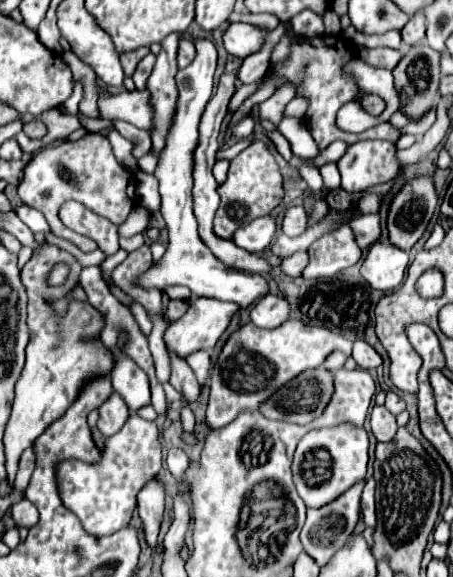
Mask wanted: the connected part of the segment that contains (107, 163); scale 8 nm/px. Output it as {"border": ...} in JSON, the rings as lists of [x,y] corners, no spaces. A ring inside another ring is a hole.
{"border":[[[86,133],[78,141],[58,143],[34,153],[32,161],[24,169],[22,183],[18,185],[18,195],[24,205],[38,209],[46,217],[50,229],[58,237],[64,237],[84,253],[90,253],[96,249],[96,243],[88,243],[84,235],[78,235],[72,229],[64,227],[58,217],[58,209],[62,207],[62,203],[74,199],[92,209],[96,215],[102,215],[108,221],[120,225],[136,207],[136,179],[124,165],[116,163],[112,145],[104,135]]]}

